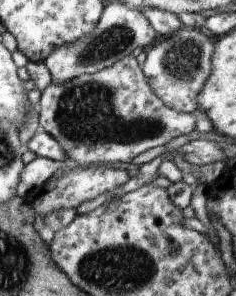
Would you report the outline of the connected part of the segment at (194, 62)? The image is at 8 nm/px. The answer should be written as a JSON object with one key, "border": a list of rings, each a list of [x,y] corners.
{"border":[[[182,27],[172,36],[158,39],[157,42],[146,49],[147,58],[143,65],[143,73],[153,93],[155,93],[169,109],[174,109],[175,111],[186,114],[194,114],[194,112],[198,110],[197,96],[203,85],[205,85],[205,80],[209,77],[211,71],[211,56],[214,50],[214,43],[215,38],[204,29]]]}

